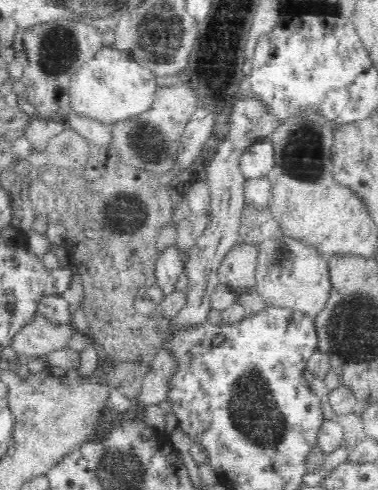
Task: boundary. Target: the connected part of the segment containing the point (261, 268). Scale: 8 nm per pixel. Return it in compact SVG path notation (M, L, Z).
M285 236L275 241L265 241L259 247L255 290L267 305L297 309L309 317L315 317L329 297L327 261L315 249Z

